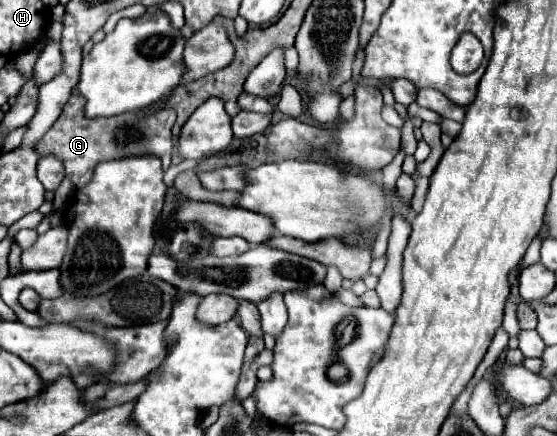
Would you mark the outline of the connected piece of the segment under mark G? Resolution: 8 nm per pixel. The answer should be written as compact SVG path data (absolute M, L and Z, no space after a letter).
M71 96L67 106L63 108L57 124L41 138L37 144L37 154L55 154L63 160L67 178L75 184L75 188L83 188L93 176L93 170L99 162L105 160L117 160L125 156L139 156L139 154L155 154L161 158L163 168L167 170L171 166L173 156L173 124L177 116L173 108L153 112L147 118L141 118L137 112L125 112L119 116L109 118L85 118L83 114L83 98Z

